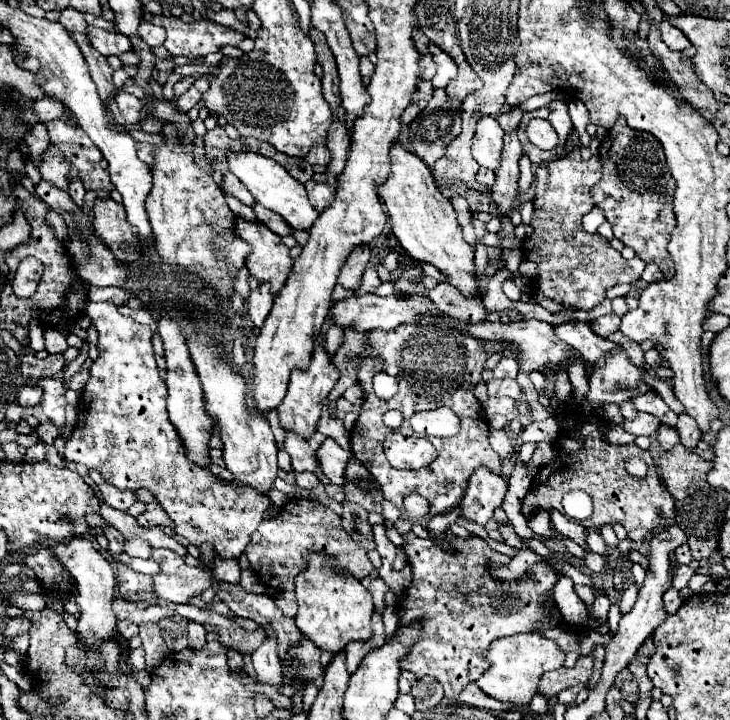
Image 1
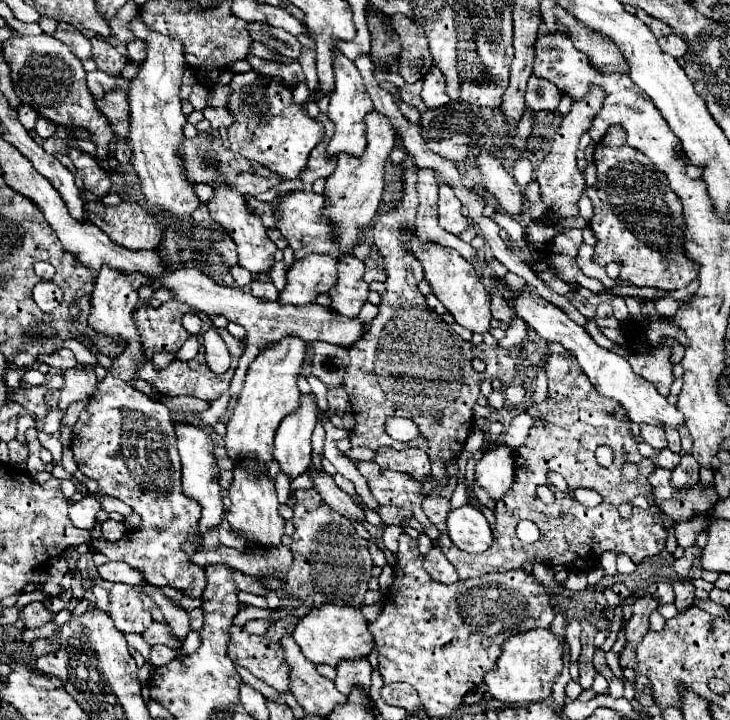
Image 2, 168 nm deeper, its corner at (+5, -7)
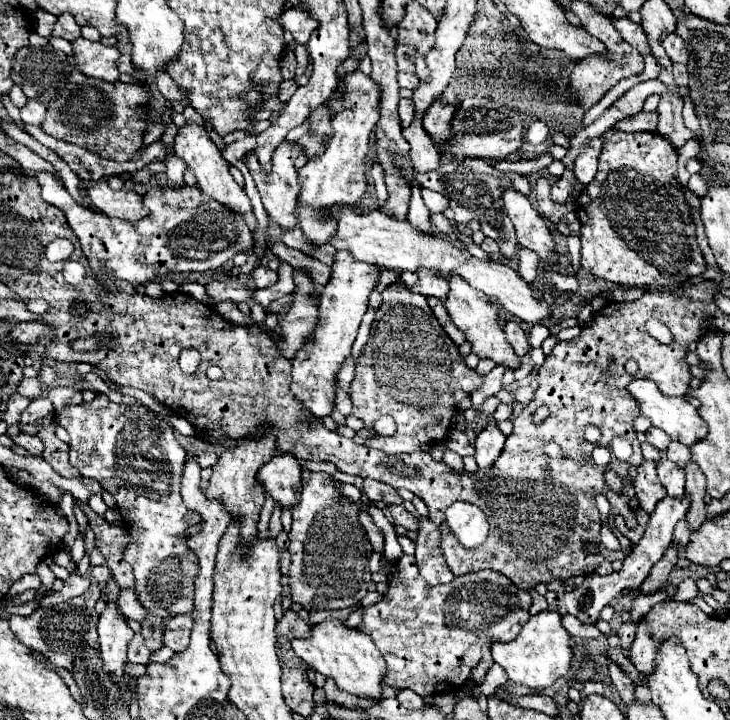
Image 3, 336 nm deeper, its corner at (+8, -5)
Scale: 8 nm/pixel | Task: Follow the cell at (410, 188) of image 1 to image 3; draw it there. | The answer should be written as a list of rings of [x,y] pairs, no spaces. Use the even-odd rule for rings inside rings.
[[[454,276],[454,278],[450,278],[450,294],[448,294],[444,306],[446,306],[452,322],[464,332],[466,340],[472,344],[472,352],[478,358],[488,358],[494,364],[506,366],[510,370],[520,368],[522,358],[514,354],[512,346],[506,342],[506,336],[504,336],[502,326],[498,326],[500,306],[496,302],[492,302],[490,298],[486,298],[486,294],[478,294],[478,290],[474,290],[466,282],[462,282],[462,278]]]

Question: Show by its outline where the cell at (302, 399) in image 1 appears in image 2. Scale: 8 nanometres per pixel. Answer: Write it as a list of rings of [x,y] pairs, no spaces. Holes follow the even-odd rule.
[[[303,394],[299,408],[285,416],[277,428],[273,458],[291,480],[311,466],[311,434],[317,424],[317,412],[317,398]]]

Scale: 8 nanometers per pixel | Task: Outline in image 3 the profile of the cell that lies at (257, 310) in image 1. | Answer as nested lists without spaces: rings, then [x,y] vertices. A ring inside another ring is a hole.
[[[256,266],[254,272],[252,272],[252,278],[254,278],[256,288],[268,288],[268,286],[278,282],[278,272],[274,272],[266,266]]]

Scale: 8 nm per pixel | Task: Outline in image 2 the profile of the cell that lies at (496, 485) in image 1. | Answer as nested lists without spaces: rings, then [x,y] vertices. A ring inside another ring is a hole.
[[[507,446],[489,448],[475,466],[475,482],[489,494],[489,498],[503,498],[513,486],[515,478],[515,452]]]

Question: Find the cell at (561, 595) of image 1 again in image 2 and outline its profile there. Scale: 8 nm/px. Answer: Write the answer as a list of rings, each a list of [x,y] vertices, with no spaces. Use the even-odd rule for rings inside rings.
[[[571,620],[571,622],[567,624],[565,638],[567,638],[569,648],[571,648],[571,678],[573,678],[573,680],[579,678],[579,652],[581,652],[579,634],[581,634],[581,624],[579,624],[577,620]]]

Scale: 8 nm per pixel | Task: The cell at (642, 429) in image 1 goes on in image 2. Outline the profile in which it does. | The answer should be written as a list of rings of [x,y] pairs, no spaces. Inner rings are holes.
[[[641,424],[641,438],[643,438],[643,442],[651,444],[657,450],[661,450],[661,448],[667,446],[667,440],[665,440],[665,434],[663,434],[663,428],[661,426]]]

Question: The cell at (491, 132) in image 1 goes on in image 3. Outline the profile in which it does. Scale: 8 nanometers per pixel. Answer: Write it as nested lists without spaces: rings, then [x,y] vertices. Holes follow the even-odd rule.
[[[506,190],[504,208],[516,228],[516,238],[520,246],[534,250],[544,264],[550,264],[550,266],[558,264],[556,248],[554,248],[556,244],[546,224],[546,218],[538,214],[538,210],[530,204],[530,200],[516,190]]]

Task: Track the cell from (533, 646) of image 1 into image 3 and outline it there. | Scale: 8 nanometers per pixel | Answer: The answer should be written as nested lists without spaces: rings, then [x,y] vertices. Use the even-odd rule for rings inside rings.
[[[544,610],[532,616],[512,642],[494,642],[490,646],[494,662],[498,662],[512,682],[526,684],[530,688],[548,688],[558,678],[566,676],[572,668],[570,634],[562,626],[562,616],[556,610]]]

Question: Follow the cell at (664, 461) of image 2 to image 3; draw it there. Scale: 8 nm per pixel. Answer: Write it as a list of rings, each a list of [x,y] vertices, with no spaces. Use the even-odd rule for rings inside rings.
[[[662,458],[658,462],[658,478],[664,484],[664,488],[668,490],[668,496],[672,498],[682,498],[684,496],[684,472],[678,470],[678,466],[674,466],[668,458]]]

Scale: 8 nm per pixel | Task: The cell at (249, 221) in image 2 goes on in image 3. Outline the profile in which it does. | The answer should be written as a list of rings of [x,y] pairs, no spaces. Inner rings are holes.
[[[186,122],[182,128],[178,128],[178,134],[176,134],[176,140],[174,140],[174,154],[178,158],[182,158],[196,174],[198,178],[198,186],[202,186],[202,192],[204,194],[210,194],[214,200],[230,206],[230,210],[242,214],[250,226],[250,230],[256,228],[256,218],[254,218],[254,212],[252,212],[252,204],[246,196],[246,192],[234,182],[232,174],[228,172],[228,162],[222,158],[218,146],[212,142],[210,138],[210,132],[206,128],[206,124],[196,124],[196,122]]]

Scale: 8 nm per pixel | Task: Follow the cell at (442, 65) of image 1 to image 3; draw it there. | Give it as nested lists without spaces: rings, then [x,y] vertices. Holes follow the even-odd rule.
[[[434,102],[428,108],[426,116],[422,118],[424,130],[432,138],[434,146],[438,148],[438,152],[442,152],[442,146],[446,146],[452,140],[452,136],[454,136],[452,118],[454,118],[454,108],[452,106],[444,106],[440,102]]]

